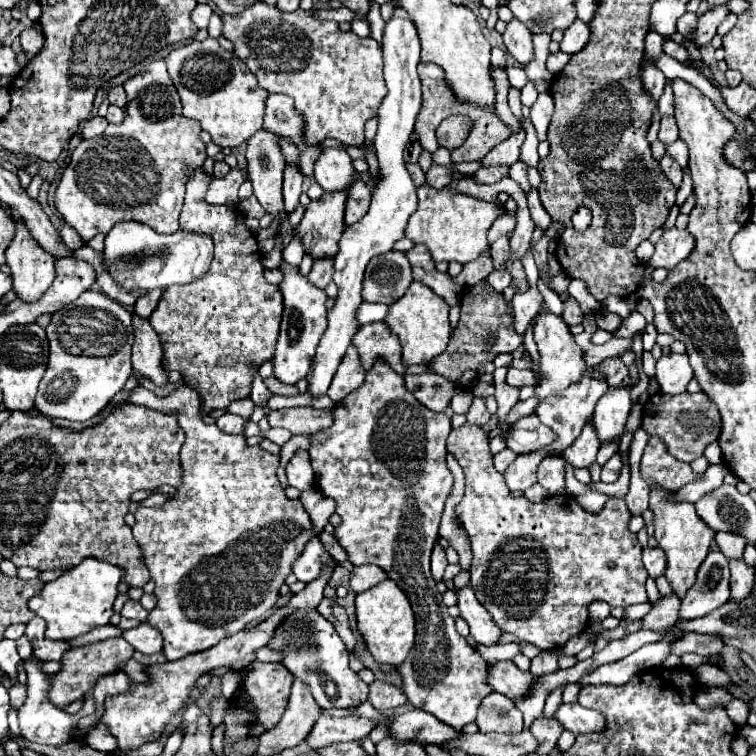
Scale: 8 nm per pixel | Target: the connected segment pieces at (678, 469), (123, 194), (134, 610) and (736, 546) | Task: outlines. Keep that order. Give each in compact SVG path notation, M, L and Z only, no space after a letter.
M651 436L647 448L645 448L645 454L641 458L641 476L643 480L653 486L653 484L659 484L667 490L679 490L683 488L685 484L701 478L701 476L695 476L691 466L689 464L683 464L679 462L677 458L673 458L669 452L667 452L667 446L663 444L663 440Z
M163 60L147 64L137 76L127 78L123 86L127 92L125 120L121 124L109 124L101 136L81 140L81 144L73 150L71 162L55 190L55 208L63 220L77 230L83 242L89 242L99 232L109 232L111 226L125 220L139 220L161 234L177 232L185 198L185 184L189 180L187 166L201 166L207 156L205 144L199 138L199 122L187 120L179 114L181 100Z
M129 600L125 602L123 610L121 610L121 616L125 618L133 618L133 620L139 620L139 622L145 622L147 620L147 610L139 604L139 600Z
M719 532L719 534L715 536L715 542L719 544L721 552L723 552L727 558L741 558L741 556L743 556L745 542L743 542L743 538L739 538L737 534Z

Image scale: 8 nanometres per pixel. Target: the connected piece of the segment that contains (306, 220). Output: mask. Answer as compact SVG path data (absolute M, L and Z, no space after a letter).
M347 192L323 194L319 200L313 200L309 204L301 224L293 230L313 260L333 258L335 250L339 250L339 238L345 230L345 200Z

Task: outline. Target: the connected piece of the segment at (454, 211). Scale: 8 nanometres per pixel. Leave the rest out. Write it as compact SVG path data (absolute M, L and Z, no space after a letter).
M423 184L417 188L417 198L419 198L419 206L407 222L405 236L411 238L415 244L425 244L435 262L455 260L467 264L489 250L487 230L491 228L493 220L503 214L497 206L473 198L469 194L463 194L459 190L453 190L449 186L435 190L429 184Z

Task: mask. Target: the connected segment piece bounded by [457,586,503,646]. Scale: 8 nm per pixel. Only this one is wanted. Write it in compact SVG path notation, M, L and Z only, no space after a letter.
M471 586L463 588L457 592L459 596L459 610L461 610L461 618L469 624L471 636L485 646L493 646L499 644L501 640L501 628L495 624L495 620L491 618L491 614L479 604L479 600L475 598L475 592L471 590Z

